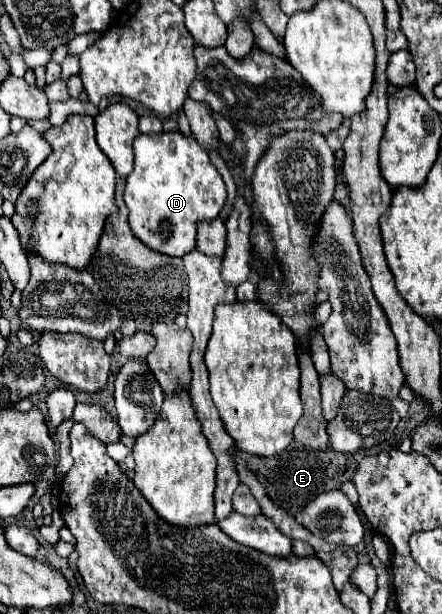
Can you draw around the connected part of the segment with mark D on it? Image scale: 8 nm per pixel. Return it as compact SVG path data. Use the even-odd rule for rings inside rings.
M179 131L139 135L133 149L135 169L127 177L123 195L129 209L129 227L139 241L157 253L183 257L195 247L197 221L215 219L223 209L227 201L225 183L199 143Z

